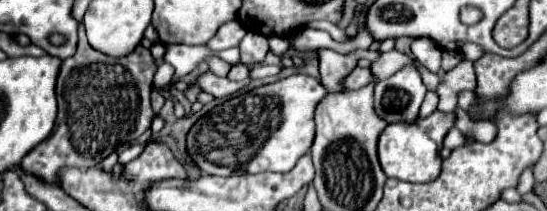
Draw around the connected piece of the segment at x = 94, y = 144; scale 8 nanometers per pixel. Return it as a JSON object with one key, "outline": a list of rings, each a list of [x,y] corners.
{"outline":[[[84,24],[78,26],[78,50],[74,56],[62,62],[60,74],[58,74],[58,86],[56,86],[56,98],[58,98],[58,118],[52,134],[40,142],[34,150],[30,150],[24,156],[22,168],[28,174],[34,174],[42,180],[56,182],[56,172],[62,166],[76,166],[80,170],[88,170],[92,166],[98,166],[108,154],[118,150],[118,146],[128,146],[138,136],[142,136],[154,120],[154,112],[150,108],[150,88],[152,88],[152,76],[156,72],[152,54],[144,46],[136,46],[128,56],[102,56],[102,52],[92,50],[92,46],[86,40]]]}

